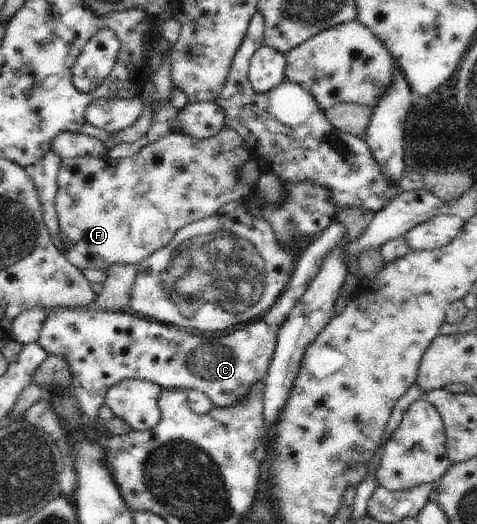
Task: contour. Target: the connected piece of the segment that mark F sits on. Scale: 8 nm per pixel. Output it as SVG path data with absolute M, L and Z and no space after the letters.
M225 125L217 135L205 138L204 140L184 136L183 134L169 133L164 135L159 141L147 144L135 155L122 160L109 159L108 157L101 159L91 156L61 160L56 181L58 185L56 191L56 214L60 227L60 234L64 241L63 255L80 270L84 270L85 268L106 270L113 264L138 264L152 253L155 253L158 249L165 247L165 245L171 241L175 233L182 227L193 223L195 220L205 219L213 215L220 207L228 203L249 197L249 195L253 193L255 185L248 184L240 178L240 171L249 159L252 158L247 143L243 141L243 138L235 129Z

